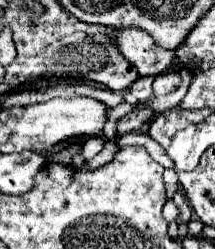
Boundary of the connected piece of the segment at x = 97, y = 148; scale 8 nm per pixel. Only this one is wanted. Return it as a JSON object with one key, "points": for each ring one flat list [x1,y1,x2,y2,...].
{"points":[[99,136,85,140,85,144,83,144,83,158,85,158,85,162,89,162,97,152,101,152,103,142,105,142,105,140,99,138]]}

